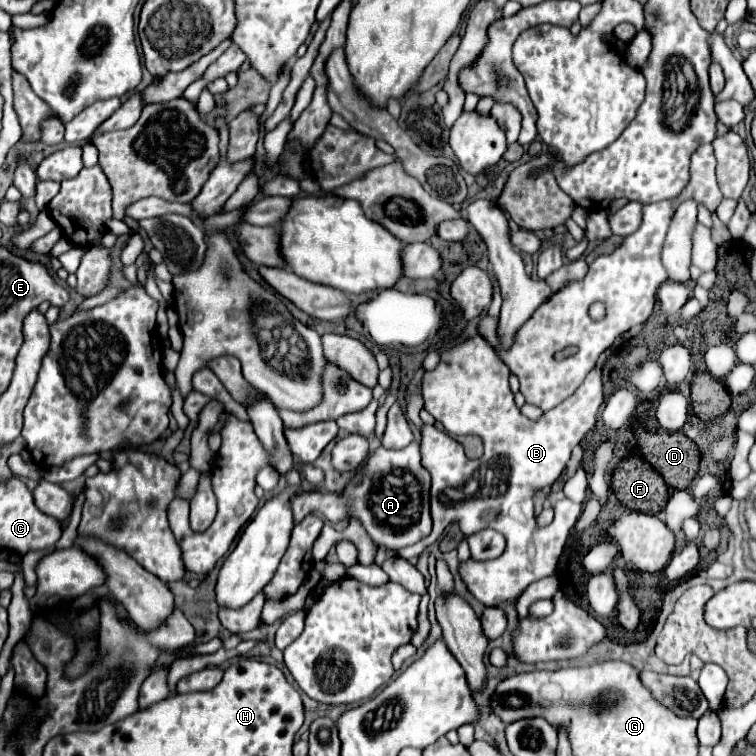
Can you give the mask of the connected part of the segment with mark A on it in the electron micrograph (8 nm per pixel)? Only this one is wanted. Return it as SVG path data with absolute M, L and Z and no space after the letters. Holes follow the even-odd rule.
M412 442L402 450L386 450L378 448L368 456L366 464L350 478L338 494L322 494L322 492L304 491L292 498L292 510L296 522L300 522L308 512L320 510L328 520L350 520L356 518L372 538L376 546L388 548L406 548L416 544L432 530L430 518L430 472L420 462L420 446ZM412 474L412 478L404 478Z

